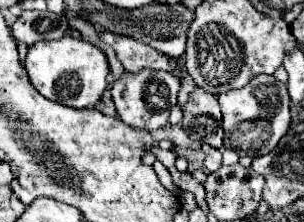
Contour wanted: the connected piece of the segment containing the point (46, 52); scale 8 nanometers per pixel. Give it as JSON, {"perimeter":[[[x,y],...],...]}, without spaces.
{"perimeter":[[[66,34],[66,38],[60,40],[48,40],[48,42],[34,42],[28,48],[26,60],[24,60],[26,74],[32,82],[32,86],[48,100],[60,102],[70,108],[94,108],[94,104],[100,100],[102,92],[106,90],[106,76],[108,76],[108,60],[90,42],[84,42],[80,38],[72,38]]]}

